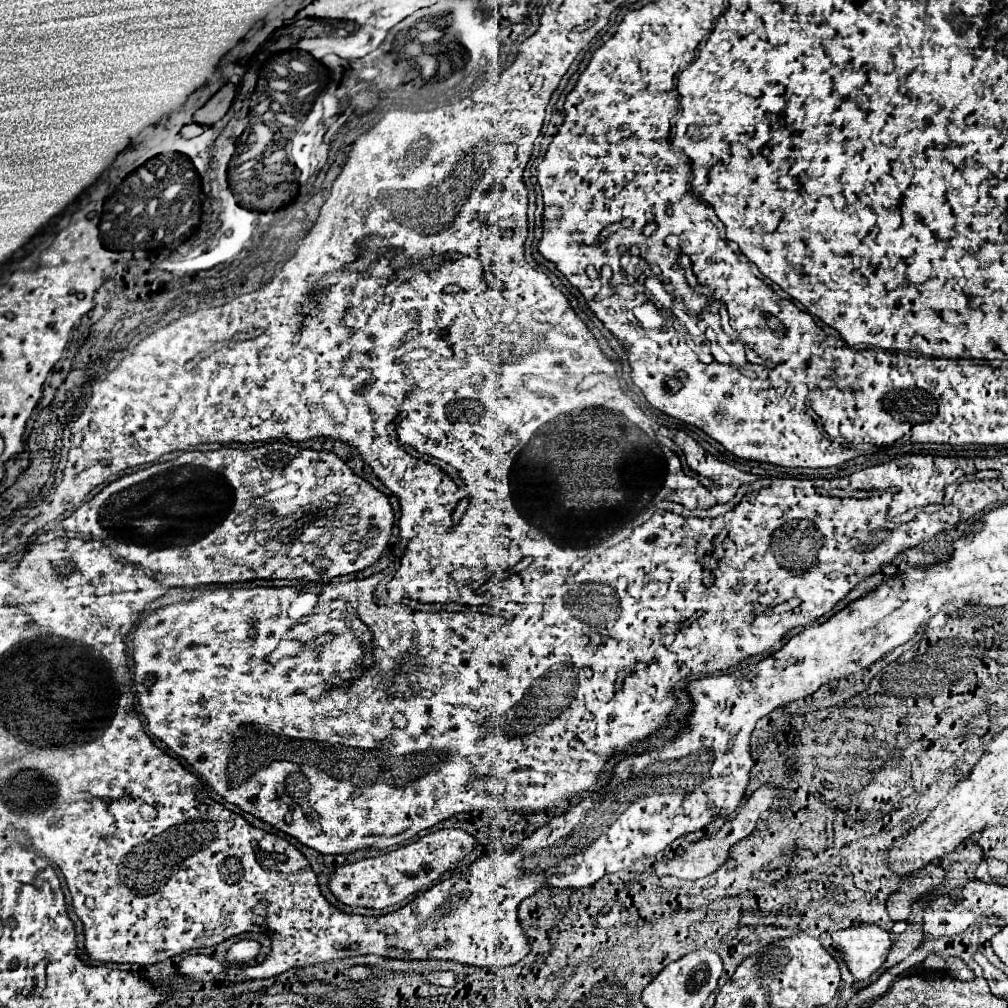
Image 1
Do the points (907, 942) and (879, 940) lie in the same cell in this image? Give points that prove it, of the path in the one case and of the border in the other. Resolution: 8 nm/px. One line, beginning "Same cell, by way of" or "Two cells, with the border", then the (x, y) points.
Two cells, with the border (857, 982), (861, 980), (867, 981), (876, 971), (880, 970), (882, 963), (886, 962), (886, 957), (889, 955), (893, 937)

